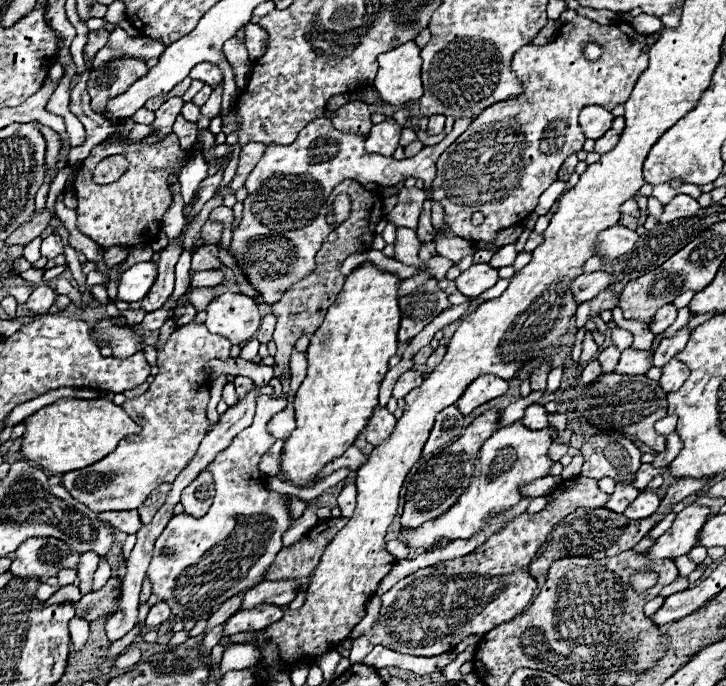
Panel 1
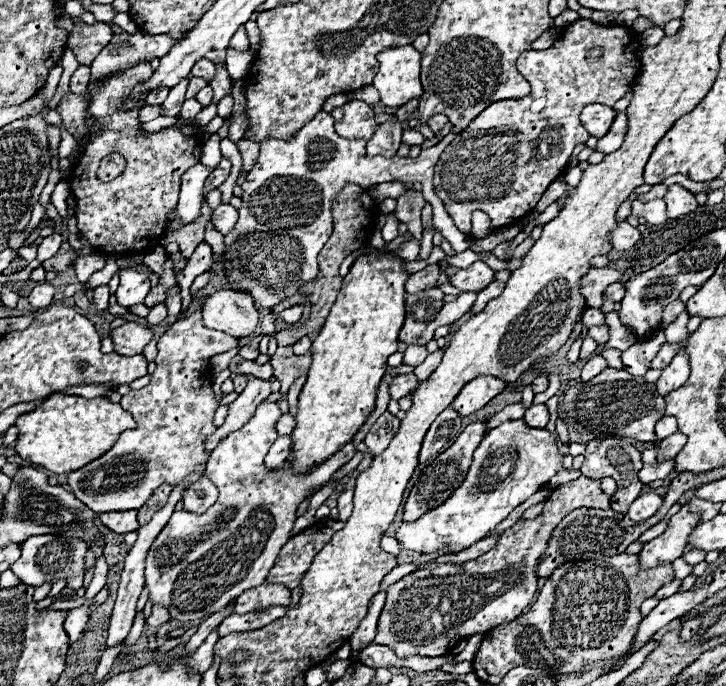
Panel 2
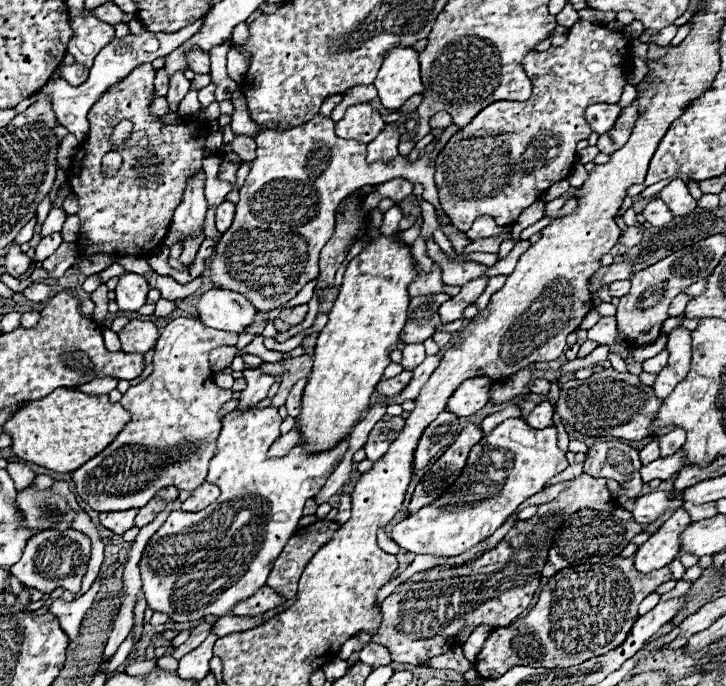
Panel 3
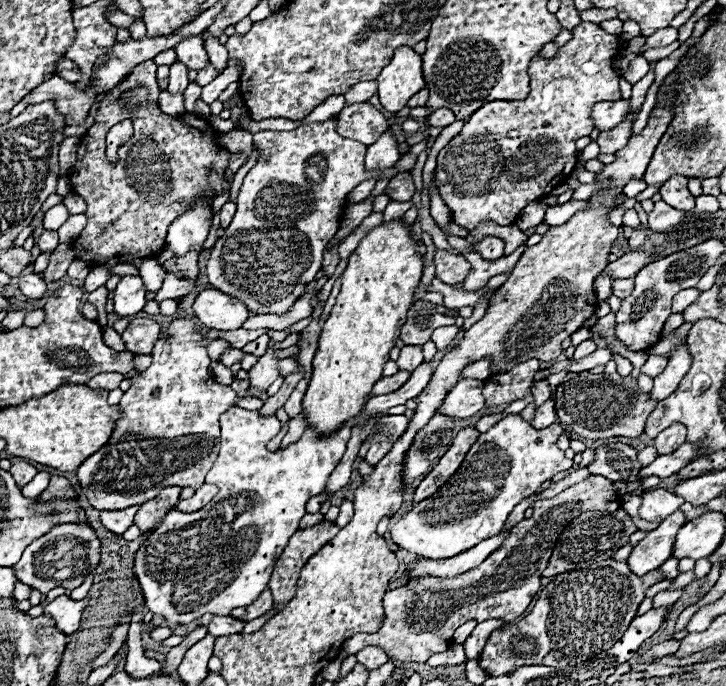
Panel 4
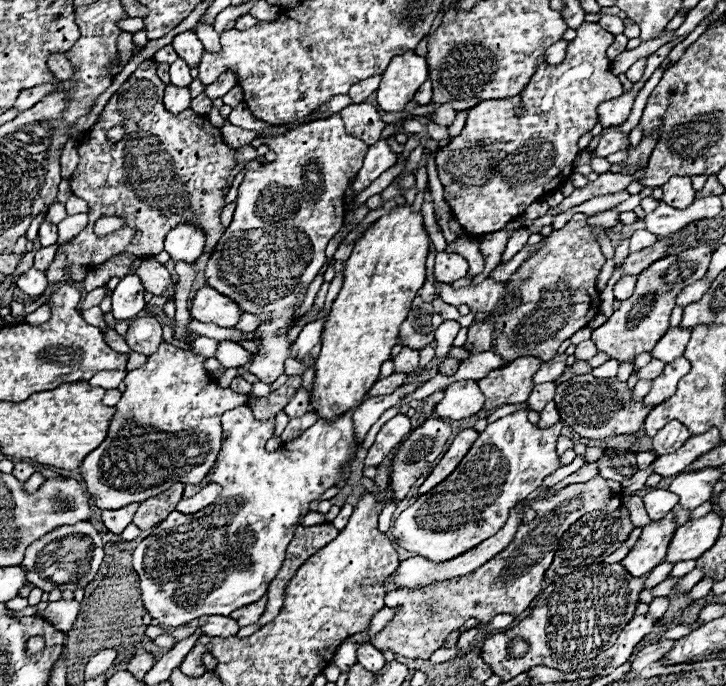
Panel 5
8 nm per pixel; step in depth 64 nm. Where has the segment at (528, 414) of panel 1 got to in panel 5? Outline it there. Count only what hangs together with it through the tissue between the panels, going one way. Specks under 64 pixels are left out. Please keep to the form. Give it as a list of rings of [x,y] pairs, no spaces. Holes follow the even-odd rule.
[[[548,402],[544,406],[544,410],[540,412],[540,422],[538,422],[538,428],[550,428],[552,424],[560,422],[560,416],[558,416],[558,410],[554,406],[554,402]]]

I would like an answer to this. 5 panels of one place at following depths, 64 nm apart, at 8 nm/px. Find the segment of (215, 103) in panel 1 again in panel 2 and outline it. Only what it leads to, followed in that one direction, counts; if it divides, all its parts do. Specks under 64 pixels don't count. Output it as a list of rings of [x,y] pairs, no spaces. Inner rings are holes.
[[[218,64],[216,66],[216,78],[210,82],[210,86],[214,88],[214,96],[212,96],[212,104],[218,104],[226,94],[228,94],[228,88],[230,88],[230,80],[228,80],[228,74],[226,70]]]

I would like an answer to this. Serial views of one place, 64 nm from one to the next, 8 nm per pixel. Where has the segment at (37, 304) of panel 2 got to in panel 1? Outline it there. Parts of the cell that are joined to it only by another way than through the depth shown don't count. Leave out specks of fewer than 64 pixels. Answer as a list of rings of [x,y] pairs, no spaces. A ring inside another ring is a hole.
[[[38,286],[38,288],[30,294],[30,298],[28,298],[28,302],[26,302],[26,308],[30,310],[32,316],[46,314],[48,308],[54,304],[54,300],[56,300],[56,292],[54,292],[50,286]]]

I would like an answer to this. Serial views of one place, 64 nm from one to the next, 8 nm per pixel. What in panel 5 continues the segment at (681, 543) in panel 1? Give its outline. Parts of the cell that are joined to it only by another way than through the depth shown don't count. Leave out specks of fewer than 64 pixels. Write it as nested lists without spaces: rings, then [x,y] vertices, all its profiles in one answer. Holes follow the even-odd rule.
[[[666,516],[666,520],[658,520],[650,526],[644,526],[642,536],[638,538],[636,546],[628,552],[628,556],[622,560],[622,566],[636,578],[646,576],[666,558],[666,550],[674,532],[674,516]]]

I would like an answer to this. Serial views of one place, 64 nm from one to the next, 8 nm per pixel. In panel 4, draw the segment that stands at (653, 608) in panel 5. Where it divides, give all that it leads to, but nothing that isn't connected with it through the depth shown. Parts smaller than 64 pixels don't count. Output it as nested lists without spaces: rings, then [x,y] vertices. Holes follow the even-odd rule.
[[[678,588],[678,590],[666,590],[666,592],[658,592],[658,594],[654,596],[654,608],[674,604],[674,602],[682,596],[682,590],[684,590],[684,588]]]

